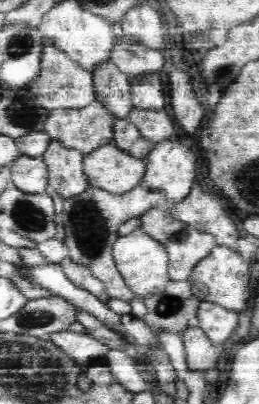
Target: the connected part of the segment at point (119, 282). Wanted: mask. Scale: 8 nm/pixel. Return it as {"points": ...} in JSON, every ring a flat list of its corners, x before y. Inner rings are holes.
{"points":[[141,185,118,195,108,193,98,187,88,187,86,191,69,199,63,199,63,211,59,215,65,229,65,247,69,259,85,265,92,275,105,285,105,292,110,298,124,301,142,300,126,285,125,279,116,267,113,246,121,236,119,227,128,219,139,217,148,209,158,204,166,203,164,192,150,190]]}

